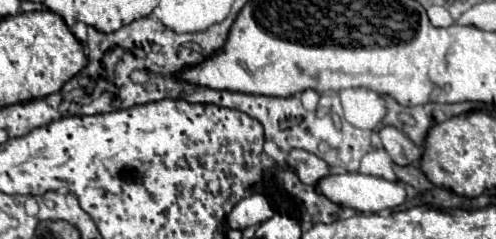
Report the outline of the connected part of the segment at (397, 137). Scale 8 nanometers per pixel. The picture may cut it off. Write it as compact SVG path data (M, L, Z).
M383 126L379 130L383 148L387 150L387 154L393 158L395 164L399 166L409 166L411 162L417 162L421 158L421 148L415 146L401 130L397 130L395 126Z

